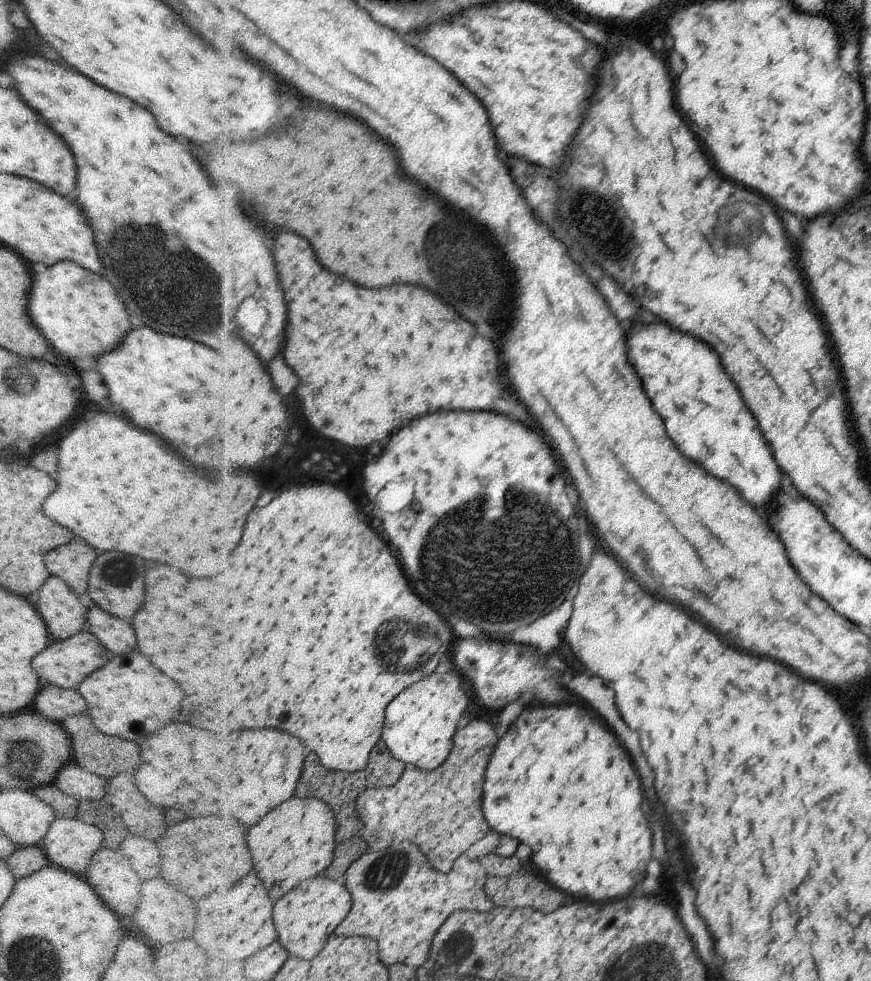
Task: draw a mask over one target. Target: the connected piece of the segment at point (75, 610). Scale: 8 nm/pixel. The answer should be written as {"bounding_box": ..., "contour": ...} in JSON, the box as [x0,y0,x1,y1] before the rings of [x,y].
{"bounding_box":[28,575,88,641],"contour":[[[51,575],[51,577],[32,595],[28,596],[28,601],[35,605],[35,609],[40,613],[48,627],[49,634],[53,641],[66,640],[83,630],[88,608],[80,603],[80,598],[61,578]]]}

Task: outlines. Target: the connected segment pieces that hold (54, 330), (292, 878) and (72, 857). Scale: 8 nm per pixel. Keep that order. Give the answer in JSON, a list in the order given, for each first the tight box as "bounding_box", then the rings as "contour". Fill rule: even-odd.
[{"bounding_box":[28,260,130,362],"contour":[[[63,260],[42,273],[33,272],[32,282],[28,298],[30,318],[49,341],[51,350],[57,350],[67,362],[84,356],[100,358],[128,334],[130,320],[114,286],[76,262]]]},{"bounding_box":[248,797,336,903],"contour":[[[292,797],[276,808],[260,826],[250,828],[248,840],[255,856],[255,871],[263,878],[277,903],[304,881],[324,874],[335,859],[336,812],[320,798]]]},{"bounding_box":[40,817,105,873],"contour":[[[56,817],[40,847],[50,864],[72,873],[85,872],[92,856],[103,846],[105,828],[78,819]]]}]

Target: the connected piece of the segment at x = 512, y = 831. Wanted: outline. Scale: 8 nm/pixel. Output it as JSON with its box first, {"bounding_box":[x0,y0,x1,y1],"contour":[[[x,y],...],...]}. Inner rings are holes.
{"bounding_box":[482,704,652,902],"contour":[[[576,704],[552,706],[552,708],[542,708],[542,706],[526,708],[518,716],[518,720],[510,726],[506,736],[500,738],[500,742],[492,754],[492,760],[489,760],[485,770],[484,790],[482,792],[483,815],[490,828],[528,844],[532,848],[532,862],[538,866],[538,870],[546,876],[546,880],[552,886],[560,888],[562,892],[568,892],[570,896],[592,900],[592,902],[606,902],[606,900],[614,900],[614,898],[624,898],[634,890],[636,884],[640,884],[644,880],[646,866],[648,866],[644,862],[652,858],[652,854],[650,854],[652,852],[652,830],[650,830],[650,822],[648,822],[646,814],[642,812],[642,802],[644,802],[642,784],[640,784],[640,778],[632,766],[628,752],[620,746],[614,732],[610,732],[598,718],[590,716],[584,708],[580,708]],[[538,710],[556,710],[556,712],[548,712],[546,718],[538,720]]]}

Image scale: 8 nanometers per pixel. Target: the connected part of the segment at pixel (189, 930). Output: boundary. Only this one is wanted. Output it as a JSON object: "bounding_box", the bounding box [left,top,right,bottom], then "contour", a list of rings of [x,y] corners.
{"bounding_box":[128,876,197,948],"contour":[[[158,876],[141,883],[140,904],[128,920],[136,924],[140,937],[154,948],[161,947],[162,945],[189,939],[193,936],[196,906],[197,903],[189,896],[178,892],[164,878]]]}

